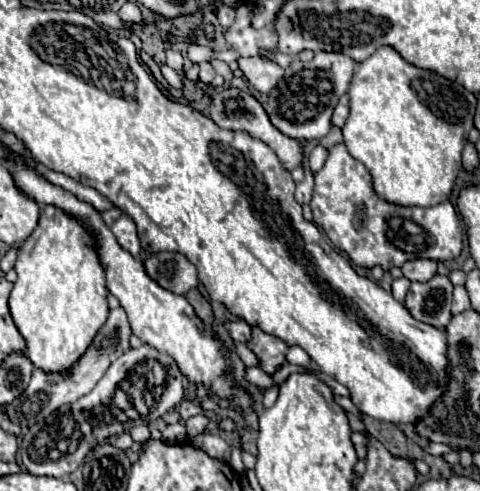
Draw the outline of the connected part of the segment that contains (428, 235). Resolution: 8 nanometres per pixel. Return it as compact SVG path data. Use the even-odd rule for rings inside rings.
M342 143L328 149L328 153L326 165L314 175L316 187L310 207L314 223L324 229L332 245L348 255L354 265L366 269L378 265L384 271L390 271L416 257L448 261L460 255L462 231L458 213L450 201L442 201L434 207L402 207L388 203L376 193L370 171L356 161ZM408 221L420 227L420 235L404 229Z

